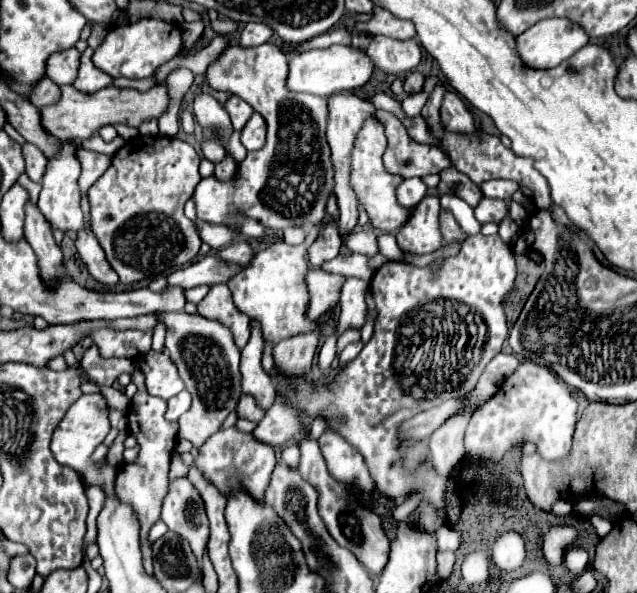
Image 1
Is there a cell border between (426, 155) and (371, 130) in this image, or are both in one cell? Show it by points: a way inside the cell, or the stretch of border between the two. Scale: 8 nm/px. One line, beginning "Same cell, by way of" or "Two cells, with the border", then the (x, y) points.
Two cells, with the border (375, 117), (381, 122), (381, 125), (384, 125), (387, 138), (387, 150), (383, 155), (384, 166), (388, 172), (399, 174), (403, 179)

